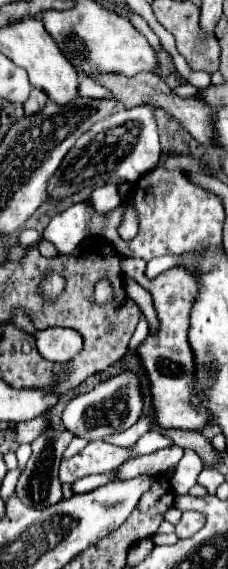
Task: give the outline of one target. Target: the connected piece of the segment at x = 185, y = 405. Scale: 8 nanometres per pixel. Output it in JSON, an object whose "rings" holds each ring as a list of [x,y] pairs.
{"rings":[[[125,258],[121,267],[126,277],[134,279],[152,295],[154,309],[160,319],[160,327],[156,335],[150,333],[136,347],[136,355],[140,357],[140,363],[150,381],[150,395],[152,395],[152,407],[156,413],[156,423],[162,429],[202,431],[204,425],[210,423],[210,413],[206,413],[206,409],[202,409],[198,401],[192,401],[194,395],[190,393],[190,385],[194,383],[194,369],[192,369],[194,355],[190,353],[190,347],[186,343],[186,327],[188,327],[188,317],[190,317],[190,305],[194,303],[196,277],[190,275],[190,271],[182,267],[174,267],[160,273],[156,279],[148,279],[144,274],[146,262],[135,258]]]}

